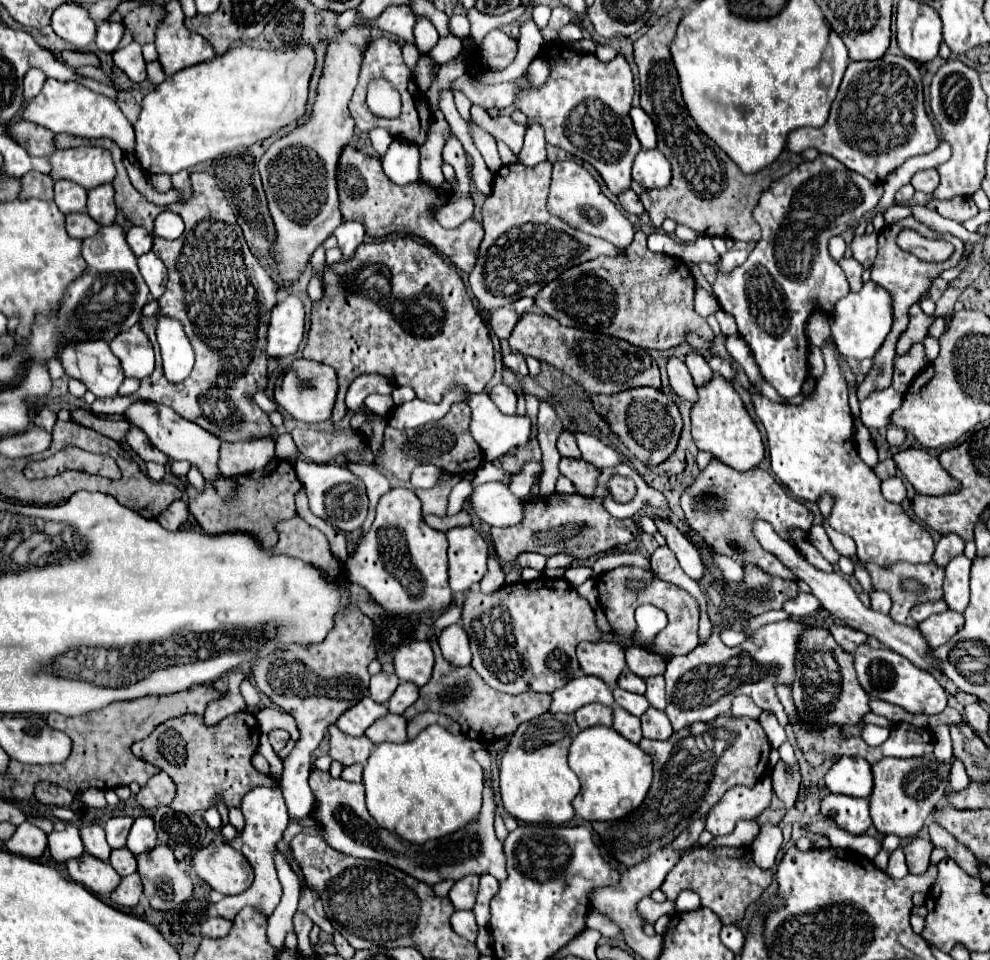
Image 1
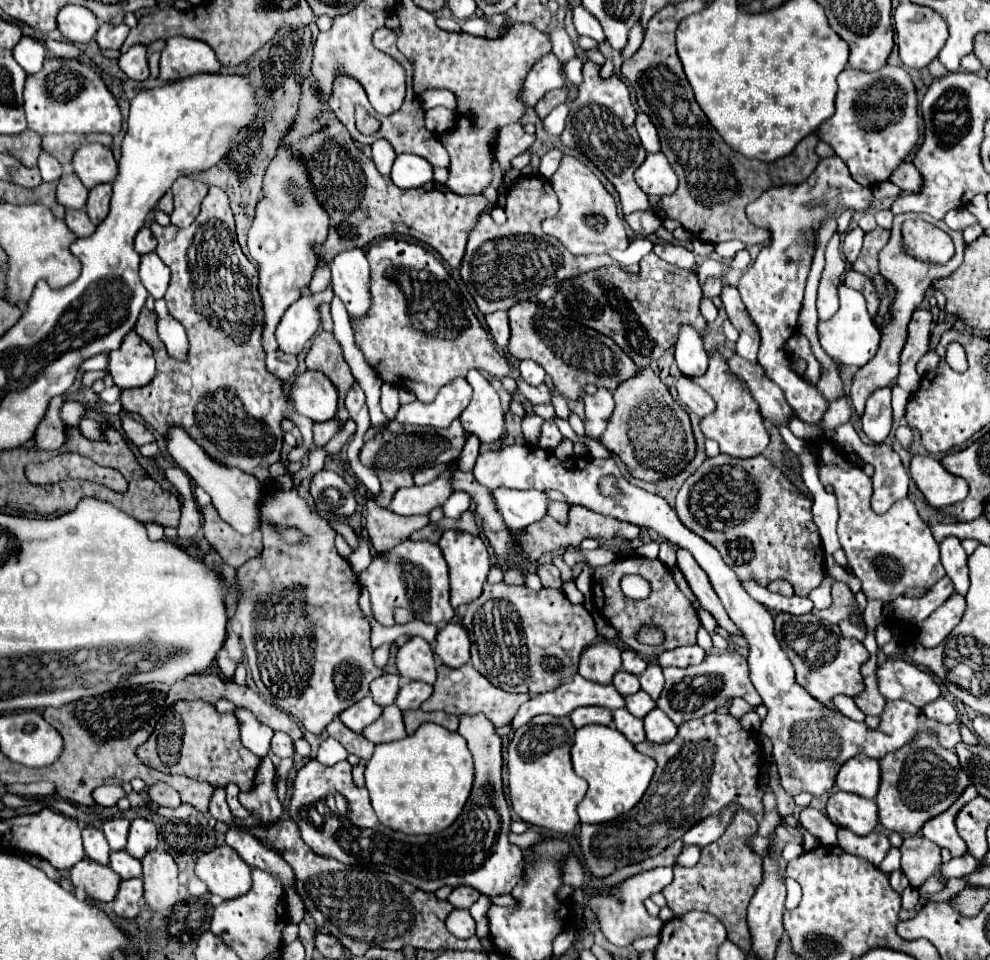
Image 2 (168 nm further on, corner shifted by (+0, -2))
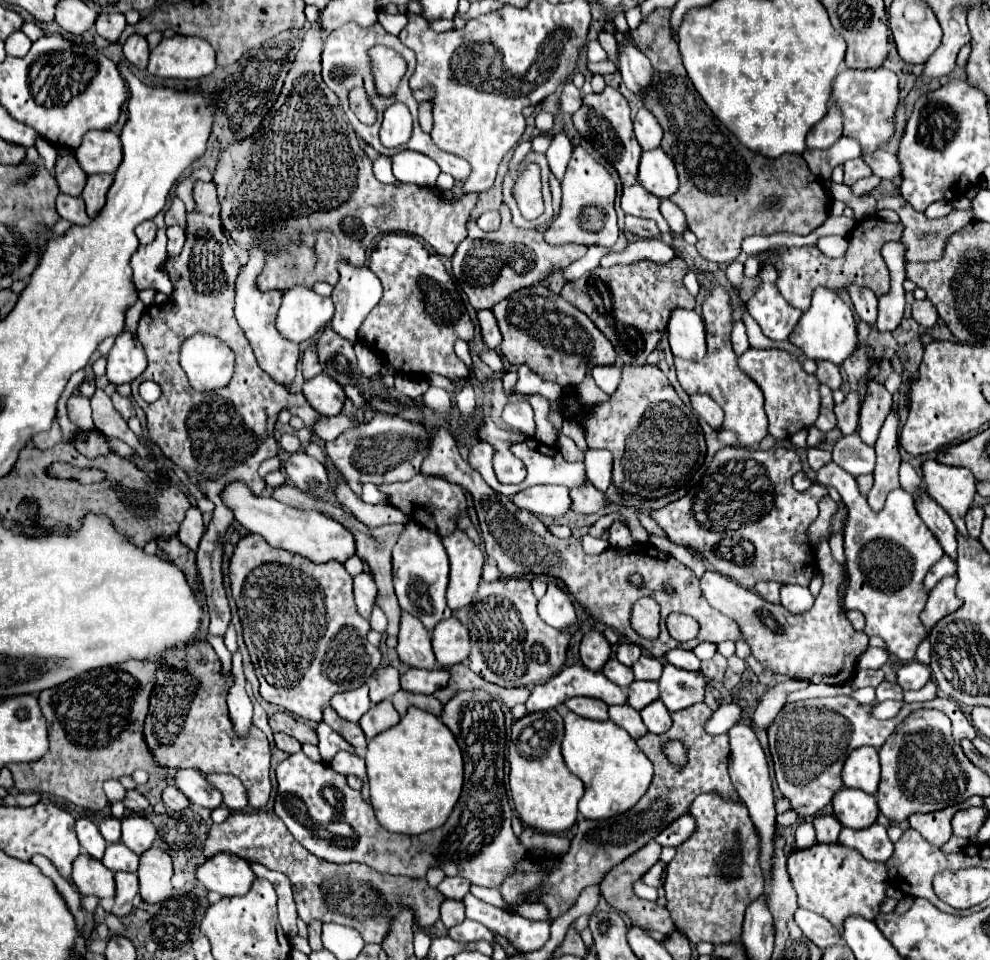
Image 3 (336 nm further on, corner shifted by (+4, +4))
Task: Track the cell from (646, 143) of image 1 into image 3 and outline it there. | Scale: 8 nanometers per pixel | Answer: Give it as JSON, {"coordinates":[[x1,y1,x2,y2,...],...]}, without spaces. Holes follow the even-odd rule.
{"coordinates":[[640,108,634,120,634,134,644,150,658,148,662,142,662,126,648,108]]}

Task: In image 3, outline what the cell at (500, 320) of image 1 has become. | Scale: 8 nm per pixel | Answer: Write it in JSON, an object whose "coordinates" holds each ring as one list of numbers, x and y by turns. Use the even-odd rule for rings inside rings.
{"coordinates":[[480,310,478,312,478,324,480,324,484,344,488,348,498,348,500,342,502,342,502,336,500,336,500,330,498,330,498,324,496,324,492,312,490,310]]}

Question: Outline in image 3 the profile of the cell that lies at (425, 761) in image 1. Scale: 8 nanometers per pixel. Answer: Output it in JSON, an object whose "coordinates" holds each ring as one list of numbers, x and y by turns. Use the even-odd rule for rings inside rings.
{"coordinates":[[420,708,400,718,398,726,374,736,368,742,366,768,370,780,372,808,378,822,390,832,416,836,442,826,462,792,464,764,454,734,440,718]]}

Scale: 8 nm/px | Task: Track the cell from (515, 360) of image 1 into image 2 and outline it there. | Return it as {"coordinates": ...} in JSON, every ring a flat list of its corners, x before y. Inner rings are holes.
{"coordinates":[[522,360,518,370,520,370,520,378,530,386,540,386,544,382,544,370,532,360]]}

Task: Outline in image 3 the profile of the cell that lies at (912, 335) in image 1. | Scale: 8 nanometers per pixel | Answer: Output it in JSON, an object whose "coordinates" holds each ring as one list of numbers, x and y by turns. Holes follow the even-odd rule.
{"coordinates":[[916,300,912,304,912,318,922,326,928,324,926,328,932,328,938,322,938,310,930,304,930,300]]}

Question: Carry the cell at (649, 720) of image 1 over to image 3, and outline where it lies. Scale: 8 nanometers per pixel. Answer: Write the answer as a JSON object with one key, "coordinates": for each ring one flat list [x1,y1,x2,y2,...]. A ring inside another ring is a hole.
{"coordinates":[[654,700,650,702,642,712,640,712,648,732,652,734,664,734,670,726,672,726,672,718,670,718,670,712,668,708,660,702,660,700]]}

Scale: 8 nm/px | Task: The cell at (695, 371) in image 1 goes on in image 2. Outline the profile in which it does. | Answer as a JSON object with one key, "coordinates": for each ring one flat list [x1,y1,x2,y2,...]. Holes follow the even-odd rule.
{"coordinates":[[682,326,676,342,676,364,682,374,694,378,708,370,708,354,702,346,702,338,692,326]]}

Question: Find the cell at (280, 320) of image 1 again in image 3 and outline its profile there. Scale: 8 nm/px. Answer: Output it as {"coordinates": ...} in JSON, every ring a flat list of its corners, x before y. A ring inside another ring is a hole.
{"coordinates":[[296,284,284,292,276,328,284,338,302,344,312,340,332,320,334,310,332,298,324,298,312,288]]}

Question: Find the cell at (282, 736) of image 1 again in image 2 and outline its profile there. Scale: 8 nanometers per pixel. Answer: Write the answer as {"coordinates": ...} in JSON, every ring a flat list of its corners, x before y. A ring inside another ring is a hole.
{"coordinates":[[274,732,270,750,278,756,278,758,290,758,294,754,294,744,290,740,290,736,282,734,282,732]]}

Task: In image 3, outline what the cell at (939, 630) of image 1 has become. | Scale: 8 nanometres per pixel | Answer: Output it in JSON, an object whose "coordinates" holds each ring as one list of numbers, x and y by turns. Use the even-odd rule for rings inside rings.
{"coordinates":[[946,576,946,580,940,580,934,586,934,592,930,592,926,608,920,614,926,630,932,630,932,626,940,618,944,618,946,614,952,614,962,606,962,600,956,598,954,588,956,588,956,576]]}

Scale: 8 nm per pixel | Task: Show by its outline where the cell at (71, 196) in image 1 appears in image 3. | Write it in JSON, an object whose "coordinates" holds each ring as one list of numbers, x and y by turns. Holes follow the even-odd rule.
{"coordinates":[[62,154,56,160,54,174,60,186,60,192,70,194,70,196,80,196,84,186,86,186,86,172,80,168,78,160,74,154]]}

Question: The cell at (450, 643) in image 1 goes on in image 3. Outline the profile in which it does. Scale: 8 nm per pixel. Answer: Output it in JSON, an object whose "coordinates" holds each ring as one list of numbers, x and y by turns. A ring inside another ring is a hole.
{"coordinates":[[454,616,442,620,432,632,432,646,440,668,450,668,454,664,460,664,470,656,468,628]]}

